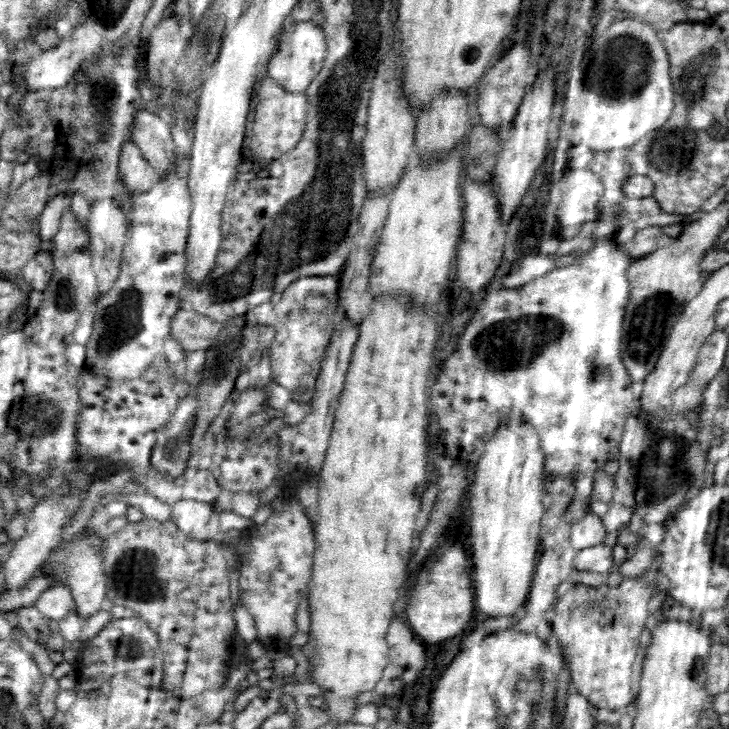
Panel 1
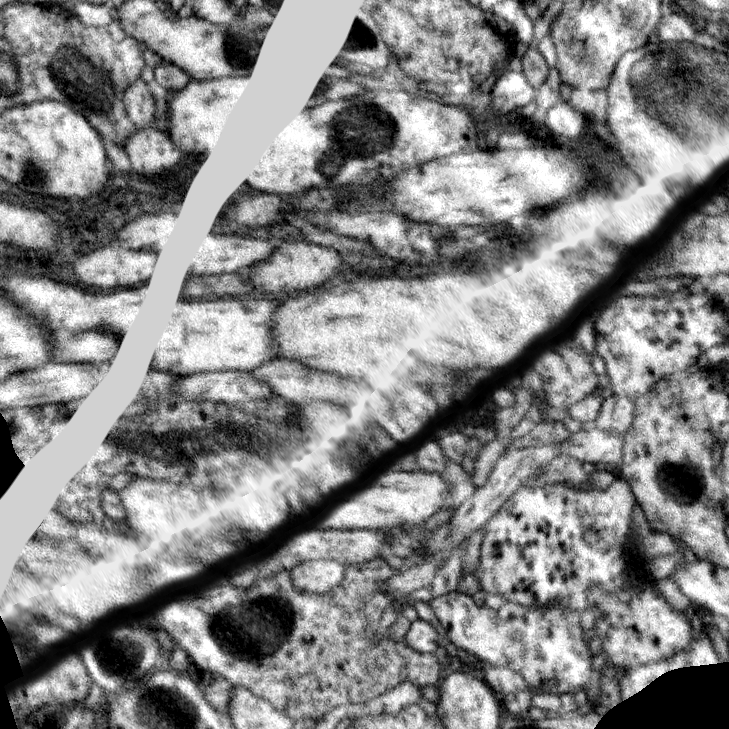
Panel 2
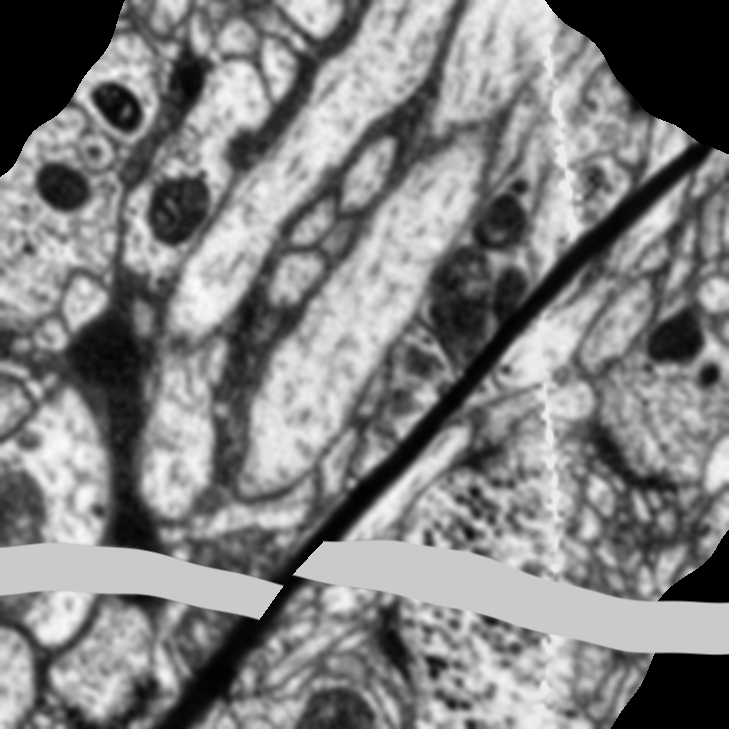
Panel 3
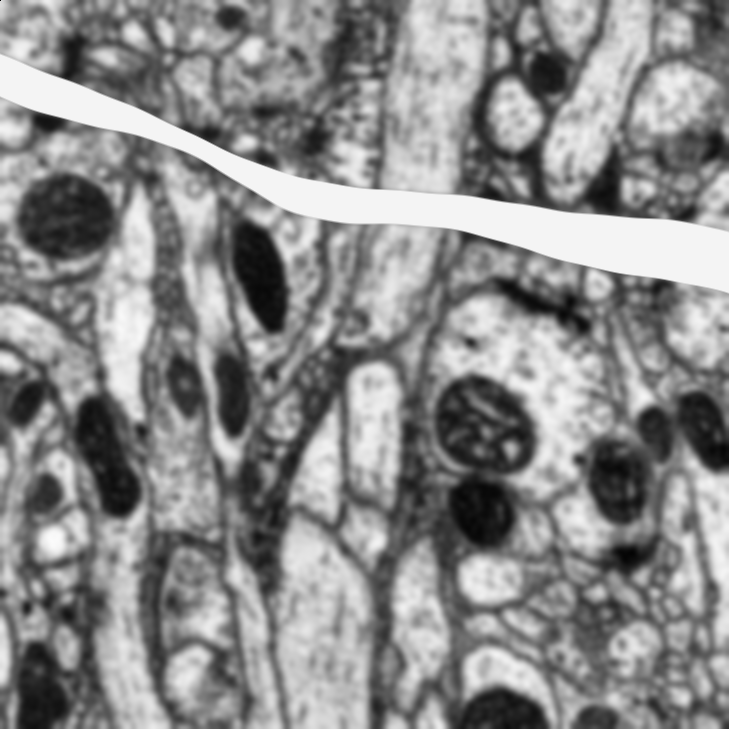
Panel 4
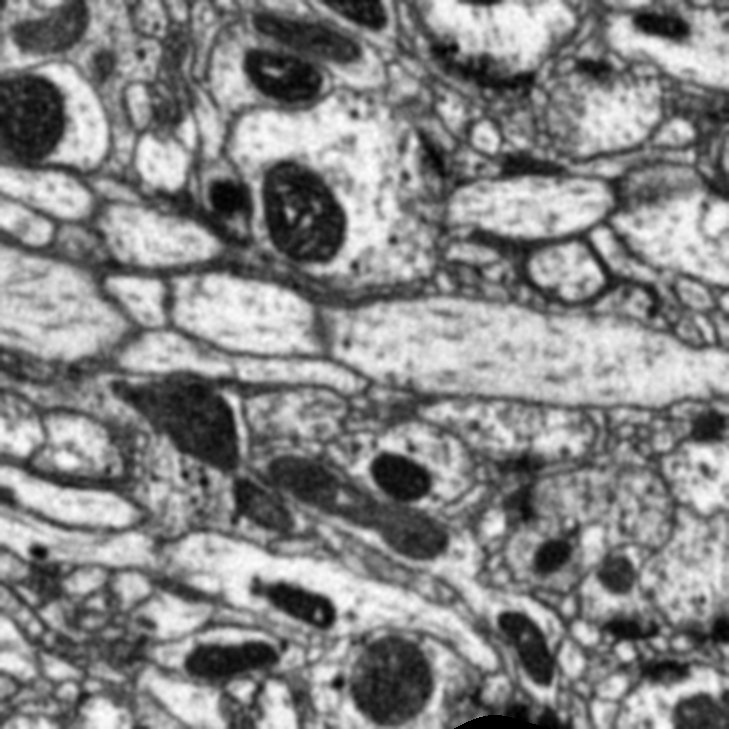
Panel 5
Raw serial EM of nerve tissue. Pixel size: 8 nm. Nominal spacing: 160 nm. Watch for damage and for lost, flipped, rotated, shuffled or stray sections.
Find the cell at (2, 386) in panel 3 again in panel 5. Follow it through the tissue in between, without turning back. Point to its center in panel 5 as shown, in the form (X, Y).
(590, 112)

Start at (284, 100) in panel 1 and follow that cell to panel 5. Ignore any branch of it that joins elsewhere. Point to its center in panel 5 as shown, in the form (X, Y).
(77, 446)

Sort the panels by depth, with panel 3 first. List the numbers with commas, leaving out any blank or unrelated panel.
3, 2, 1, 5, 4

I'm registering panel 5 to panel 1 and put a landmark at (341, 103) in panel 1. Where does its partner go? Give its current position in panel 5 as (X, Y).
(63, 388)

